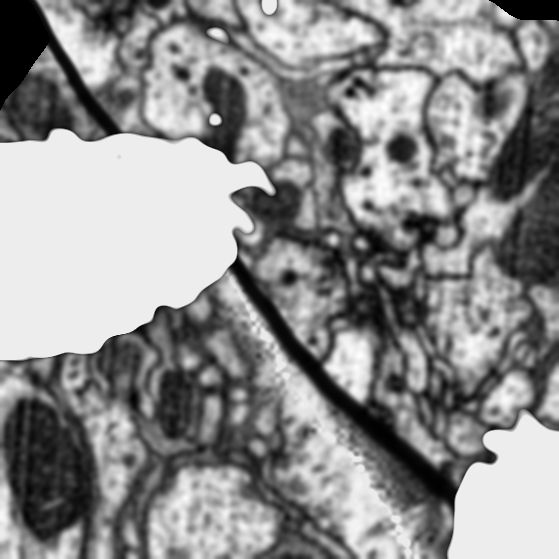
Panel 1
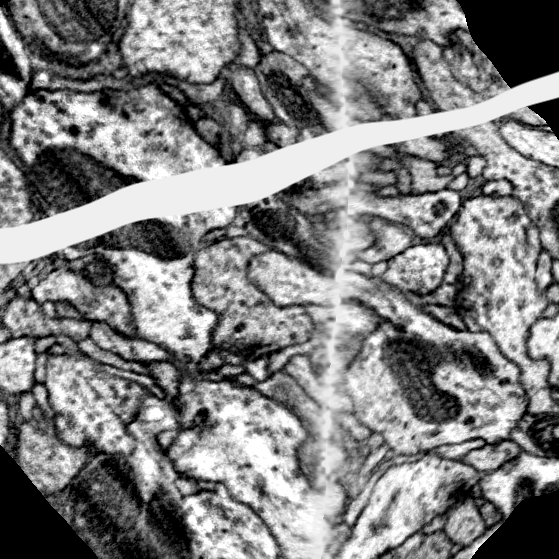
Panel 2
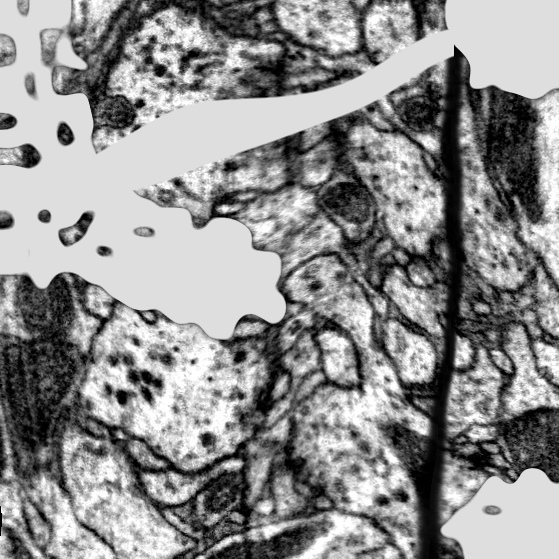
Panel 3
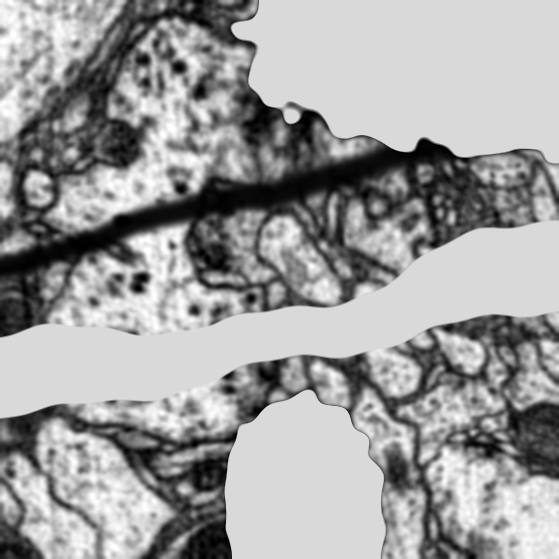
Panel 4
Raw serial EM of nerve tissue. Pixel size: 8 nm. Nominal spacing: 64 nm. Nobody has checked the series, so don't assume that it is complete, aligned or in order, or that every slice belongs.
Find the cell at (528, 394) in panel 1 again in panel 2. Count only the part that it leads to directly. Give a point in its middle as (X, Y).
(14, 362)

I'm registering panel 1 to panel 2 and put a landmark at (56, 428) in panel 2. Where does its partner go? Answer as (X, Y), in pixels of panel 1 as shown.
(521, 328)

